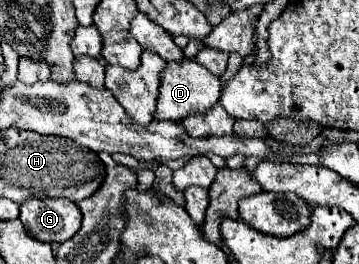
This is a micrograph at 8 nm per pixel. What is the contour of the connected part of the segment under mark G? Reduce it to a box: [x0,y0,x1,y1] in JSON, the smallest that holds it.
[20,199,82,243]

